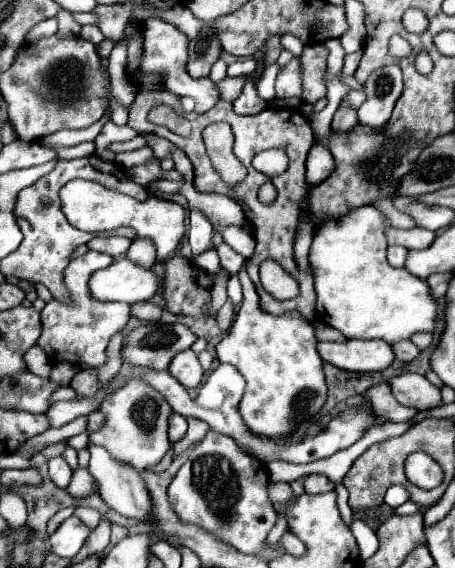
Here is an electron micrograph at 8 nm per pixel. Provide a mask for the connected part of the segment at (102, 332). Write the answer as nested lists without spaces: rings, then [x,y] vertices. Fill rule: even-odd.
[[[87,251],[85,255],[71,261],[71,265],[65,269],[65,283],[71,293],[71,305],[49,301],[41,311],[41,327],[43,333],[37,339],[37,345],[47,351],[47,355],[55,361],[63,361],[63,357],[75,357],[77,365],[89,365],[89,367],[101,367],[107,361],[105,349],[109,339],[127,325],[129,321],[129,305],[125,303],[103,303],[91,297],[89,293],[89,277],[103,267],[109,267],[113,263],[113,257],[99,253],[99,251]]]

